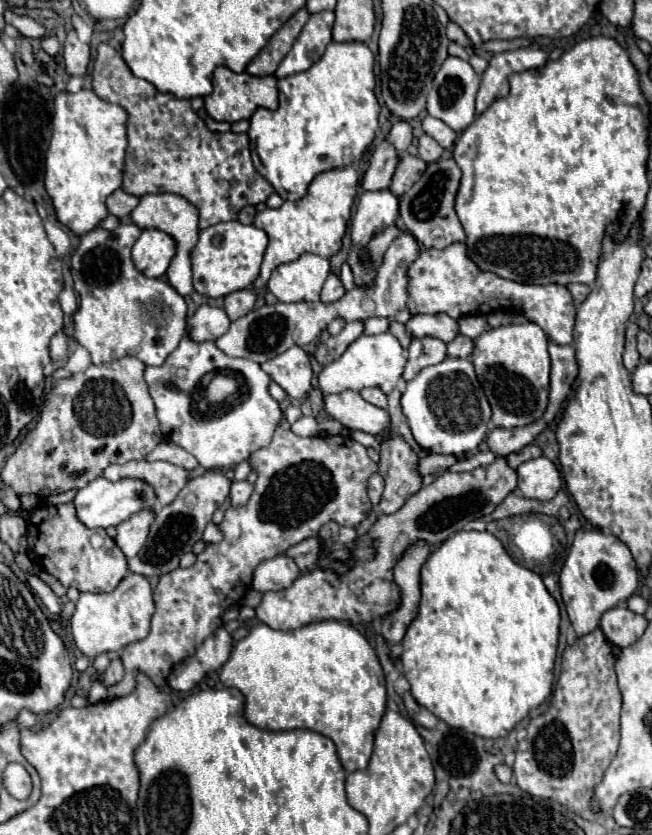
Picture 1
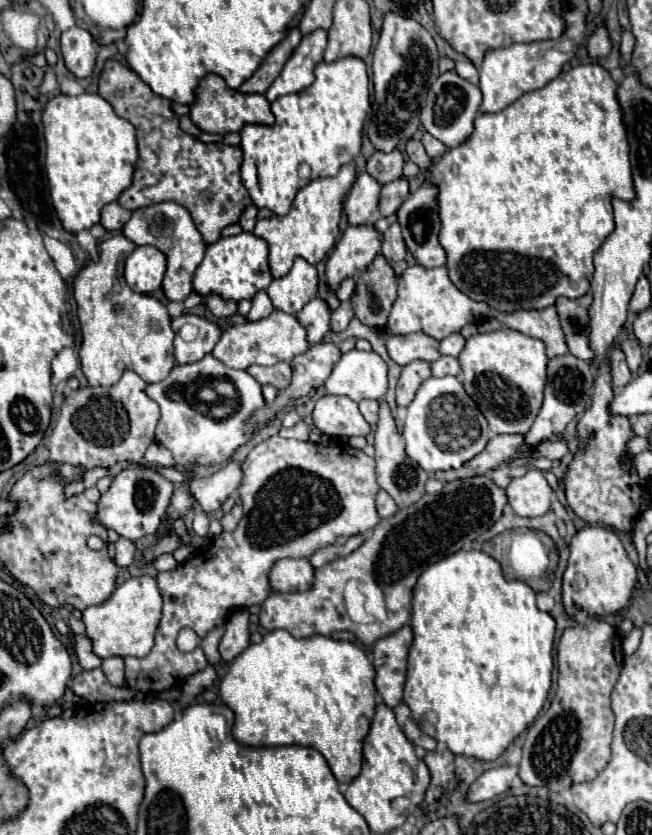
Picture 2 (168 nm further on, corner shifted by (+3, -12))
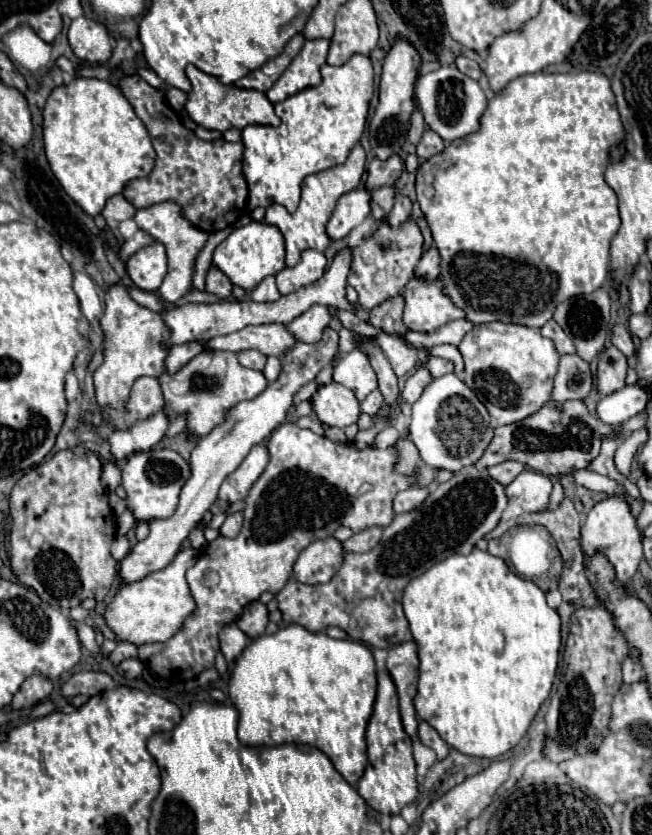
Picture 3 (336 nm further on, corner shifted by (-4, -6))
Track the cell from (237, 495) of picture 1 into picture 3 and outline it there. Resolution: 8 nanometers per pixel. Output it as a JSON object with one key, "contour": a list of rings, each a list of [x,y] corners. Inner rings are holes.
{"contour":[[[233,513],[233,515],[229,515],[229,517],[225,519],[225,523],[219,527],[219,533],[221,533],[223,537],[233,539],[235,535],[239,535],[241,525],[243,525],[243,515],[241,515],[241,513]]]}

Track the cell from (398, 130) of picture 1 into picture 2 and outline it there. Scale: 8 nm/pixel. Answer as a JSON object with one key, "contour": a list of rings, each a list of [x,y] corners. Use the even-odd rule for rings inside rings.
{"contour":[[[394,149],[392,153],[380,153],[376,151],[366,165],[366,171],[378,181],[378,183],[390,183],[398,177],[402,177],[402,165],[404,165],[404,155],[400,149]]]}

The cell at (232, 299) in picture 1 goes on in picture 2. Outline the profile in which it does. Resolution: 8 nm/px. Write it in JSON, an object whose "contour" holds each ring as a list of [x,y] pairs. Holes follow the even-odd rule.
{"contour":[[[208,295],[206,305],[208,305],[208,309],[212,311],[214,317],[226,317],[228,319],[228,317],[238,313],[238,303],[236,301],[226,301],[218,295]]]}

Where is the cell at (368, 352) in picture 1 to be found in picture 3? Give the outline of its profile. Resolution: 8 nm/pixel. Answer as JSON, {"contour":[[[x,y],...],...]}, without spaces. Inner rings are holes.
{"contour":[[[359,349],[347,353],[335,367],[333,381],[345,385],[355,393],[359,401],[363,401],[373,389],[377,389],[377,377],[369,363],[369,357]]]}

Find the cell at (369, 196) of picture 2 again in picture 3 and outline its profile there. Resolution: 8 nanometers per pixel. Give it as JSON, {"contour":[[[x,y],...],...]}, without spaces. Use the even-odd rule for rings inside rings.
{"contour":[[[355,189],[343,195],[327,223],[327,235],[331,241],[343,239],[351,229],[355,229],[369,215],[369,191]]]}

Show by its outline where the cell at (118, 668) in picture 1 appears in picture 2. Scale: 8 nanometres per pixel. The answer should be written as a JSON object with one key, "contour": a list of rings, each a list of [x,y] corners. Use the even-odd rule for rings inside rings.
{"contour":[[[120,657],[104,659],[102,661],[102,671],[112,685],[116,685],[116,687],[124,685],[124,661]]]}

